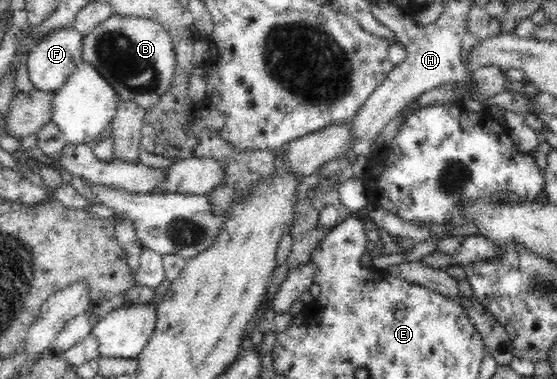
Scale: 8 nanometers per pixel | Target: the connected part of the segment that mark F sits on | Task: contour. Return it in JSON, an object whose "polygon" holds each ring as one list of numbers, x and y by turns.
{"polygon":[[75,27,58,28,43,35,28,52,27,68,33,88,57,92,82,61,83,35]]}

